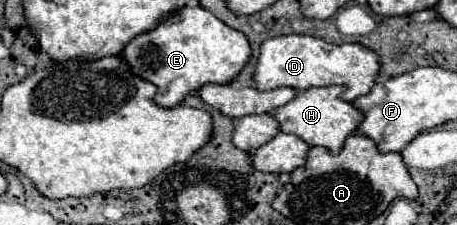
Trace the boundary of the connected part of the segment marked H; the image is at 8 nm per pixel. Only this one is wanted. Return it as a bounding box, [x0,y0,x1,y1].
[273,87,363,153]

